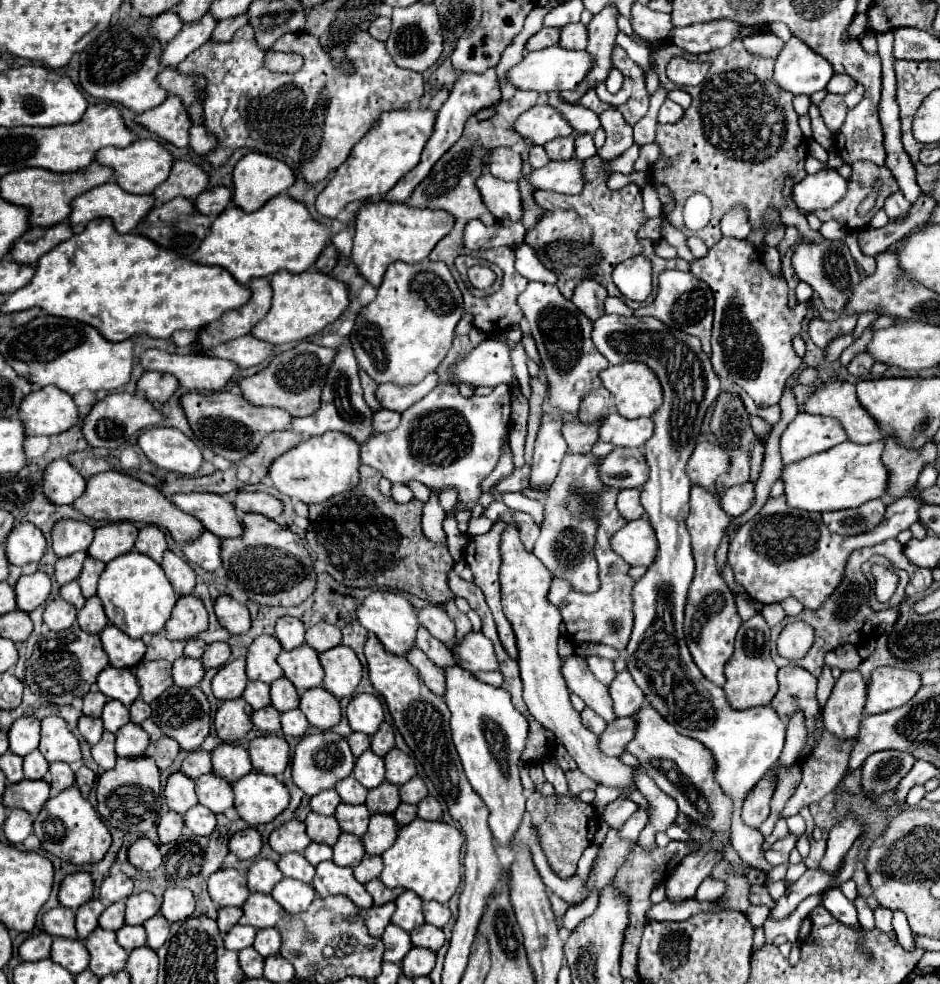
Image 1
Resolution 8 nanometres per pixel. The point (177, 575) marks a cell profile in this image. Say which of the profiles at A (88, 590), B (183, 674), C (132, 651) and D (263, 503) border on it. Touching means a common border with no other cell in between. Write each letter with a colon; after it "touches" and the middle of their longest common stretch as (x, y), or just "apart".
A: apart
B: apart
C: apart
D: apart

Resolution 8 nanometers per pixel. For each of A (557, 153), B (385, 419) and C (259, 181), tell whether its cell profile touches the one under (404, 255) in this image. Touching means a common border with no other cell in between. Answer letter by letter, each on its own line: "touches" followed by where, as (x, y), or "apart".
A: apart
B: apart
C: apart

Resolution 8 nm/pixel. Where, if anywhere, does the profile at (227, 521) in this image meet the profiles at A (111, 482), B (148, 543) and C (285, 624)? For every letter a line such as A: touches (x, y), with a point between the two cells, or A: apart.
A: touches (186, 512)
B: apart
C: apart

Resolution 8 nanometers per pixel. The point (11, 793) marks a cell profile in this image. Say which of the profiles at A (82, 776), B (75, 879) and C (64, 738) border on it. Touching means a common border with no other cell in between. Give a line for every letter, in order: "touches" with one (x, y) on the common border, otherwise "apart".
A: apart
B: apart
C: apart

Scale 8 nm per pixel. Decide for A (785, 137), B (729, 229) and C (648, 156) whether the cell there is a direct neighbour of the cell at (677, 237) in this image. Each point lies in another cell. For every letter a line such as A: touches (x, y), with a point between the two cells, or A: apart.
A: touches (675, 227)
B: apart
C: apart

